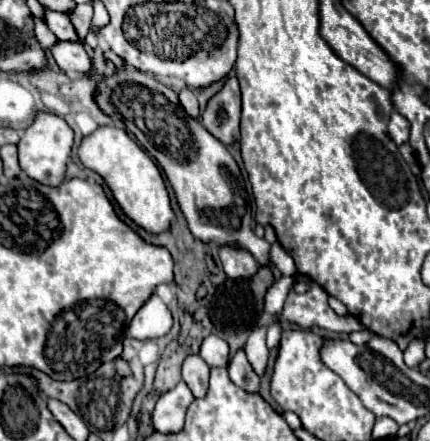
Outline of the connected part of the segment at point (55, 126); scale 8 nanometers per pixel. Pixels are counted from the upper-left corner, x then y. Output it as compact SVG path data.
M38 112L34 122L24 130L20 142L18 142L18 160L20 160L20 168L34 180L38 180L40 184L48 184L48 186L58 186L64 180L64 172L66 172L66 162L70 156L74 144L74 132L72 128L66 124L64 118L50 114L50 112Z

